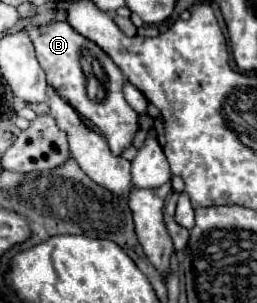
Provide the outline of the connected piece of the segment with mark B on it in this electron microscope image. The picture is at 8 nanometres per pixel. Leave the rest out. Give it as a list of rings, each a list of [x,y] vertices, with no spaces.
[[[68,22],[26,28],[26,32],[34,42],[36,58],[48,76],[48,84],[54,86],[80,116],[88,118],[96,126],[96,130],[106,138],[112,154],[120,156],[126,148],[130,148],[138,132],[138,114],[122,94],[124,76],[110,56],[94,42],[80,36]]]

